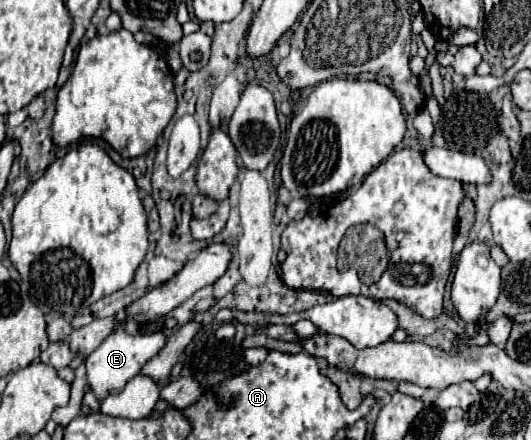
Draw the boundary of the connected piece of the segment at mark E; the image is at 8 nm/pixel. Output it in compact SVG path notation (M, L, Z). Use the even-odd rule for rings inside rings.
M123 329L113 331L85 361L91 391L99 399L105 399L111 393L119 393L127 385L127 381L139 375L143 365L151 361L165 347L165 343L167 339L162 332L149 333L149 335L129 335Z

